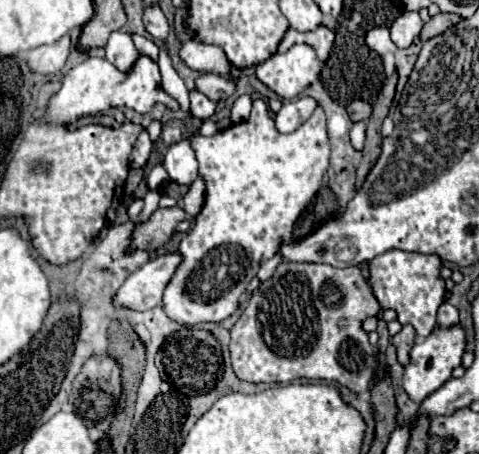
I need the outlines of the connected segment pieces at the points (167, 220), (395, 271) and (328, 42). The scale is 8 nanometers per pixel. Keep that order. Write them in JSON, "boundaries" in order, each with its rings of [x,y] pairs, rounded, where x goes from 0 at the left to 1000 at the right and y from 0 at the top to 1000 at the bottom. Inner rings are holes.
{"boundaries":[[[[378,454],[361,458],[328,458],[311,489],[286,493],[278,511],[278,546],[299,551],[328,551],[361,520],[370,493],[386,485],[390,471]]],[[[812,551],[775,573],[770,626],[779,630],[779,643],[791,656],[800,683],[820,678],[833,692],[829,705],[837,714],[858,714],[875,740],[896,740],[908,718],[912,678],[929,661],[929,621],[916,612],[916,590],[921,590],[916,564]]],[[[666,57],[666,62],[653,66],[653,70],[620,70],[620,66],[603,62],[603,70],[595,75],[591,93],[582,97],[582,115],[591,119],[591,115],[603,110],[603,101],[612,101],[612,97],[645,97],[645,101],[653,101],[653,110],[662,115],[662,128],[666,128],[670,137],[678,137],[678,132],[687,128],[695,88],[699,88],[699,70],[687,66],[687,62],[678,62],[678,57]]]]}

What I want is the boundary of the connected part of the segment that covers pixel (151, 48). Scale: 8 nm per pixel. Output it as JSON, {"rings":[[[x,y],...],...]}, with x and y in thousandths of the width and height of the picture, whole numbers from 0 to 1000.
{"rings":[[[273,75],[273,84],[278,84],[278,93],[282,93],[282,101],[286,101],[286,110],[290,110],[294,119],[303,119],[307,128],[319,128],[319,137],[328,137],[328,128],[332,128],[332,106],[328,106],[315,88],[307,88],[307,84],[299,84],[299,79],[286,79],[286,75]]]}

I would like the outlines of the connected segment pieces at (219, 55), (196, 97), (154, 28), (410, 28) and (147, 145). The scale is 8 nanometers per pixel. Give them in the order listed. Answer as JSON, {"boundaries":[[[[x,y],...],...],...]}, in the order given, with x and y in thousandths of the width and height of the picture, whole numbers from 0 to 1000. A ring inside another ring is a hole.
{"boundaries":[[[[411,88],[386,93],[374,110],[374,128],[411,159],[436,159],[436,163],[453,163],[466,172],[478,167],[482,159],[482,141],[457,101],[420,97]]],[[[403,198],[395,211],[399,211],[399,251],[407,260],[432,264],[432,260],[441,260],[449,251],[449,225],[441,225],[428,207]]],[[[311,13],[311,18],[303,18],[303,26],[299,26],[299,53],[303,53],[307,70],[311,70],[319,84],[344,88],[349,75],[353,75],[349,40],[340,35],[340,26],[336,26],[332,13]]],[[[841,26],[816,57],[816,88],[829,97],[829,106],[858,101],[862,84],[875,79],[883,62],[883,48],[871,26]]],[[[299,286],[278,322],[278,335],[273,335],[273,370],[299,370],[299,361],[307,357],[311,348],[311,335],[315,335],[315,308],[311,308],[311,295]]]]}

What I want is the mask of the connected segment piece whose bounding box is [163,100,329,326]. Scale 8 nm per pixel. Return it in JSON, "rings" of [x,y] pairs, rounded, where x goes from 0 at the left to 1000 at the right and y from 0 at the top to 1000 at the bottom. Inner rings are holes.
{"rings":[[[532,220],[520,264],[486,273],[474,286],[461,286],[457,295],[441,304],[403,300],[399,313],[403,313],[403,335],[415,357],[415,383],[432,401],[428,449],[407,480],[403,507],[395,507],[382,520],[370,546],[370,559],[378,559],[382,573],[370,586],[361,612],[353,617],[340,643],[344,692],[357,705],[374,709],[378,718],[461,709],[495,683],[499,656],[516,639],[516,626],[537,604],[541,586],[582,555],[587,533],[603,533],[603,524],[612,524],[612,498],[620,480],[628,476],[628,467],[645,454],[645,445],[670,419],[674,383],[687,366],[687,304],[678,286],[678,251],[670,238],[658,238],[653,256],[641,269],[633,269],[612,295],[587,295],[578,291],[570,260],[562,256],[557,229],[549,220]],[[420,573],[432,573],[432,621],[441,626],[441,643],[432,648],[432,656],[424,656],[415,639],[415,626],[428,626],[428,621],[399,617]]]}

